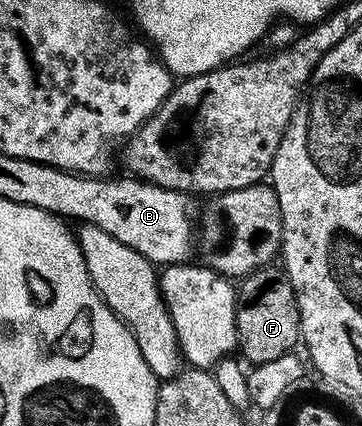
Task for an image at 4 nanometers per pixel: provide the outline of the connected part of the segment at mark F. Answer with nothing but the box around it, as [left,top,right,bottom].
[235,266,301,365]

